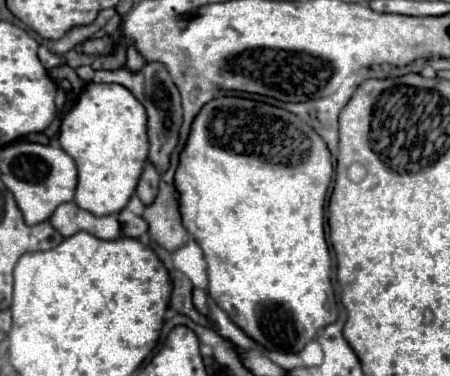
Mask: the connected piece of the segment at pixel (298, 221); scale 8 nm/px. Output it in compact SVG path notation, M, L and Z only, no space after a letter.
M223 95L217 99L211 99L201 107L201 111L195 115L187 143L179 155L179 167L175 171L173 183L175 191L179 191L179 211L183 211L183 227L187 227L189 235L199 243L203 249L205 261L207 261L207 275L209 275L209 295L213 301L231 317L231 321L241 327L253 341L259 345L273 349L273 351L283 351L283 353L297 353L301 351L325 325L333 323L337 319L337 303L335 303L335 293L331 287L331 257L329 257L329 247L325 241L325 195L331 183L333 175L333 161L331 153L325 145L325 141L317 135L317 131L307 125L303 119L297 115L267 105L267 103L257 103L253 99L241 99L241 97L231 97Z

